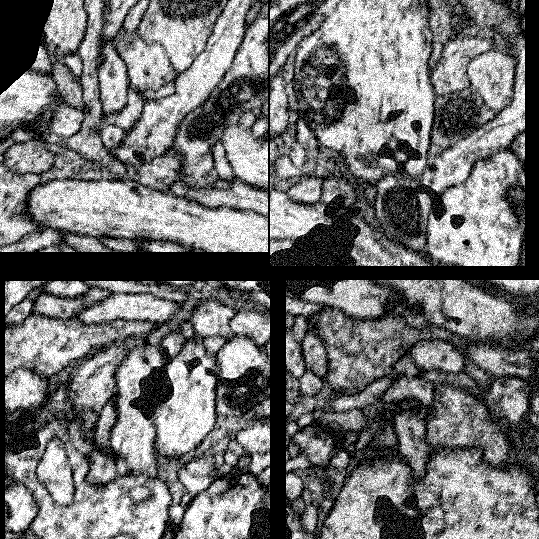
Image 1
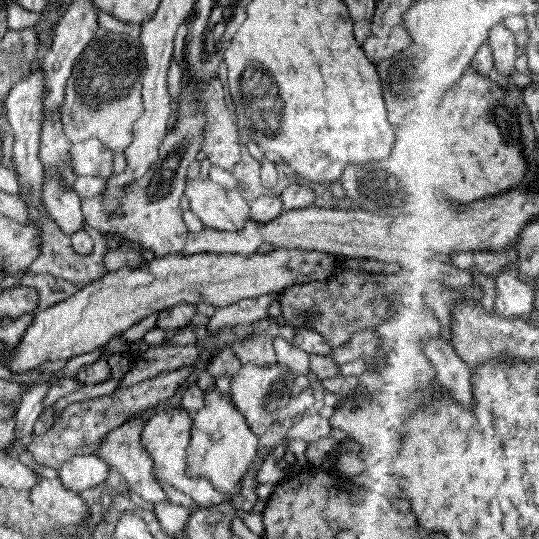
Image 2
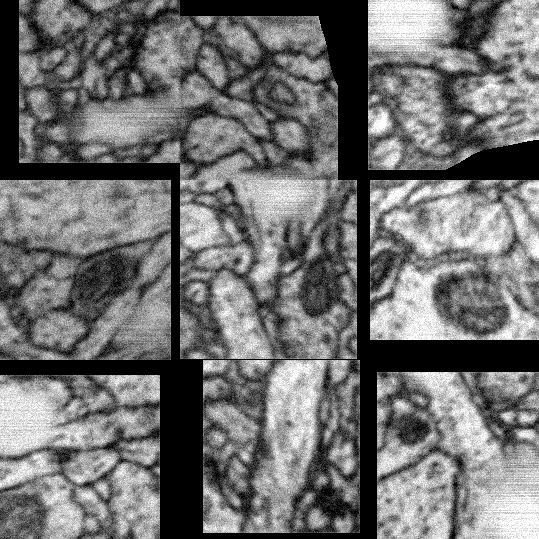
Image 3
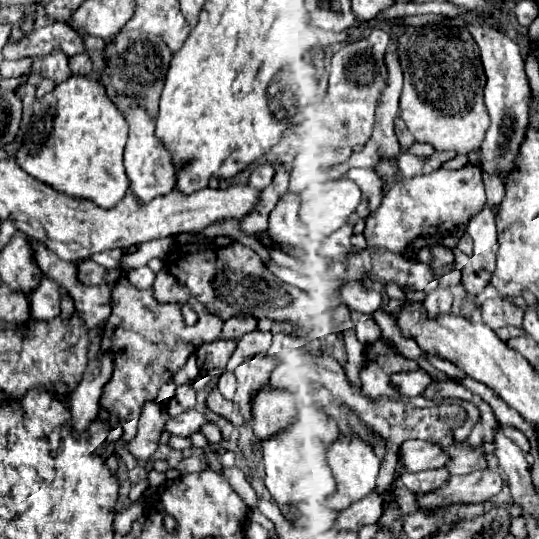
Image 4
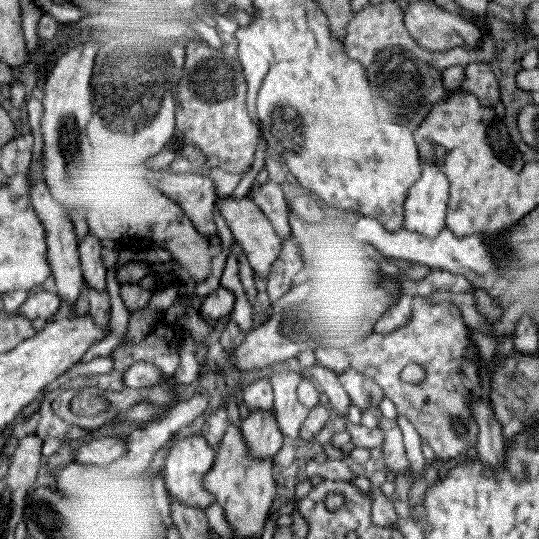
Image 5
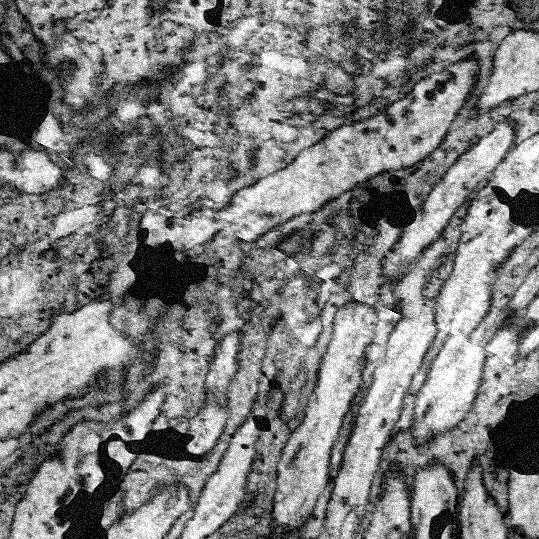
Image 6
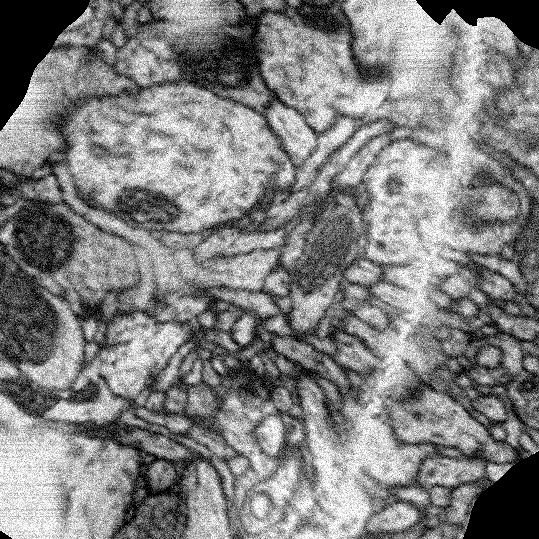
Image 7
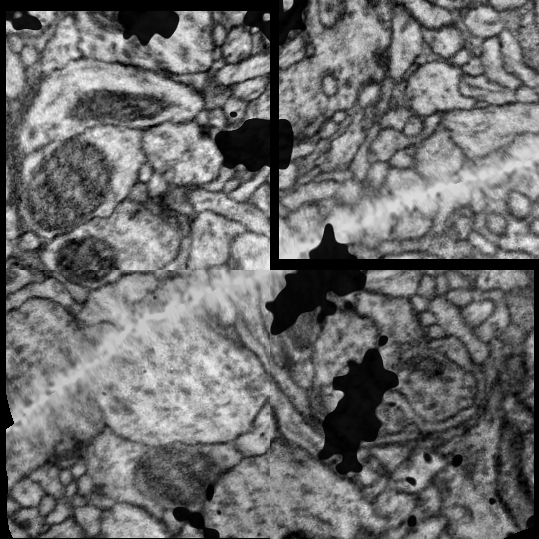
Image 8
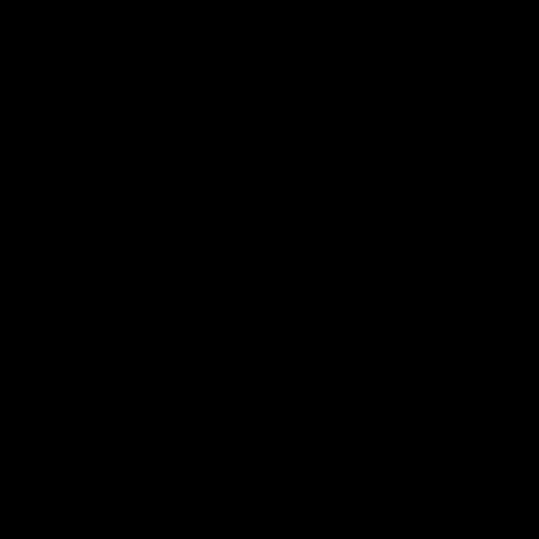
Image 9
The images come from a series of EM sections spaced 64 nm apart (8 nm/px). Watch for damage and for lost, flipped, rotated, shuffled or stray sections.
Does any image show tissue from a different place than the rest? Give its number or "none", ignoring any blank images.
6

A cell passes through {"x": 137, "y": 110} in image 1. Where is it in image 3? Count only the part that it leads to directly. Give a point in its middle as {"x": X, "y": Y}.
{"x": 102, "y": 486}

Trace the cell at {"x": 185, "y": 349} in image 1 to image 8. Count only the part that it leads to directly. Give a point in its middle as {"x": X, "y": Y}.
{"x": 472, "y": 132}

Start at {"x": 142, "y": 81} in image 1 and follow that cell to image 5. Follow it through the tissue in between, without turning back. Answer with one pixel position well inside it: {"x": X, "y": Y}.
{"x": 196, "y": 195}

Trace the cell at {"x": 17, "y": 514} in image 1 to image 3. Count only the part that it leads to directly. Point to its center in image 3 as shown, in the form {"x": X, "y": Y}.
{"x": 320, "y": 69}

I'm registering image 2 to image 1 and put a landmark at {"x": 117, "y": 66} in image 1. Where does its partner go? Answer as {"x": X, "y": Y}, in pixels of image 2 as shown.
{"x": 53, "y": 170}

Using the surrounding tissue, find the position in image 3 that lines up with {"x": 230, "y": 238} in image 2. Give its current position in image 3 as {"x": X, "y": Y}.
{"x": 224, "y": 226}

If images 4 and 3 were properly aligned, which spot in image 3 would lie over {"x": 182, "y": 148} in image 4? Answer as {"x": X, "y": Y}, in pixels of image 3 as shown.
{"x": 392, "y": 418}

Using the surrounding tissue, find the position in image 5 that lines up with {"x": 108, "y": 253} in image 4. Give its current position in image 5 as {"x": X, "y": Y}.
{"x": 463, "y": 280}

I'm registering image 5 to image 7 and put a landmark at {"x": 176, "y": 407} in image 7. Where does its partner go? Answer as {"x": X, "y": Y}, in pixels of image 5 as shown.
{"x": 115, "y": 282}

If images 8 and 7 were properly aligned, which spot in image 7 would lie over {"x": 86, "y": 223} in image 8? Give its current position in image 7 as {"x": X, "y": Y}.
{"x": 42, "y": 288}

